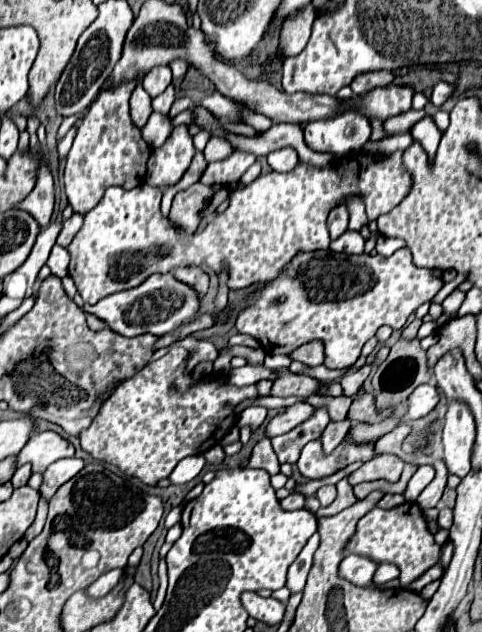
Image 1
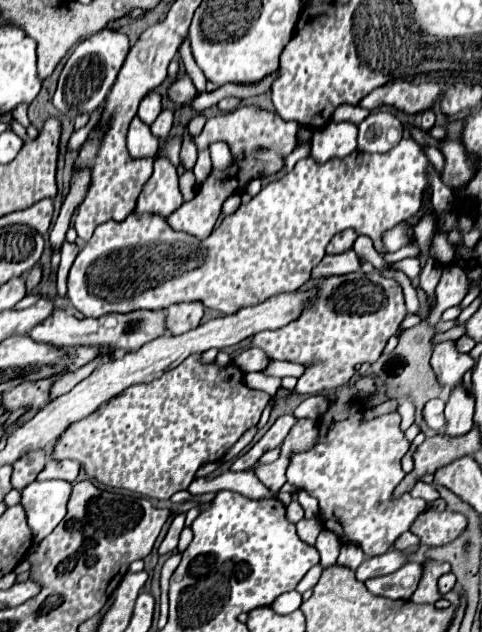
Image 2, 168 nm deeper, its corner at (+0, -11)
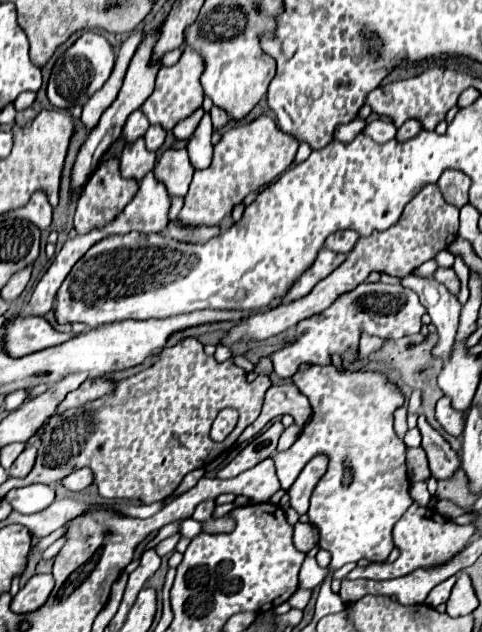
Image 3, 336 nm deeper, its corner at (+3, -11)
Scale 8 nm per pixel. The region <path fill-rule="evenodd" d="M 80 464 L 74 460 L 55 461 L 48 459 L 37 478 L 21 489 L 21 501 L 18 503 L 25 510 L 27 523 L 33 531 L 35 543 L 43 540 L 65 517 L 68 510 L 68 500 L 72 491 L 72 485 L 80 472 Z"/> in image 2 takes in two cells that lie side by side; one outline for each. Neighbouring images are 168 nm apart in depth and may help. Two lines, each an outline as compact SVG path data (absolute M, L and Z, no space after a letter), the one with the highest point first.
M48 459L41 473L37 476L36 480L64 480L66 482L75 483L75 479L80 472L80 464L74 460L61 460L55 461Z
M34 480L21 489L21 501L35 543L43 540L65 517L72 483L64 480Z

